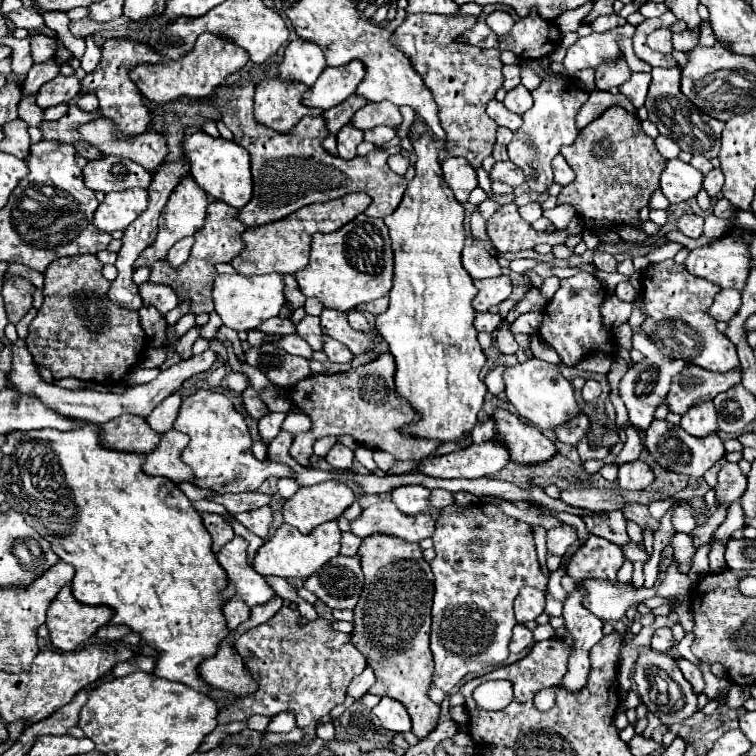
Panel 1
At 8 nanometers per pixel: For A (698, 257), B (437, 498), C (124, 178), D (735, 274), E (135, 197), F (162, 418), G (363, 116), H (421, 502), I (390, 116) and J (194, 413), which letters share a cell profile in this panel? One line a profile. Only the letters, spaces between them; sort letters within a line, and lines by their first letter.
A D
B
C
E
F
G I
H
J

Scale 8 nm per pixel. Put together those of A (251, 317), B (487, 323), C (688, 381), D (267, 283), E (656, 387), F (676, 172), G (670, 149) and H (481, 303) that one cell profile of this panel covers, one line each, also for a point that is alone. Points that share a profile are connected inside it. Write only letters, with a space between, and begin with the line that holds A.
A D
B
C
E
F
G
H

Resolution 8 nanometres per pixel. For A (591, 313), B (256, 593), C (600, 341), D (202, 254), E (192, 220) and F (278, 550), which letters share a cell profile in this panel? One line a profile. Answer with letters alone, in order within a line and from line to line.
A C
B
D
E
F

